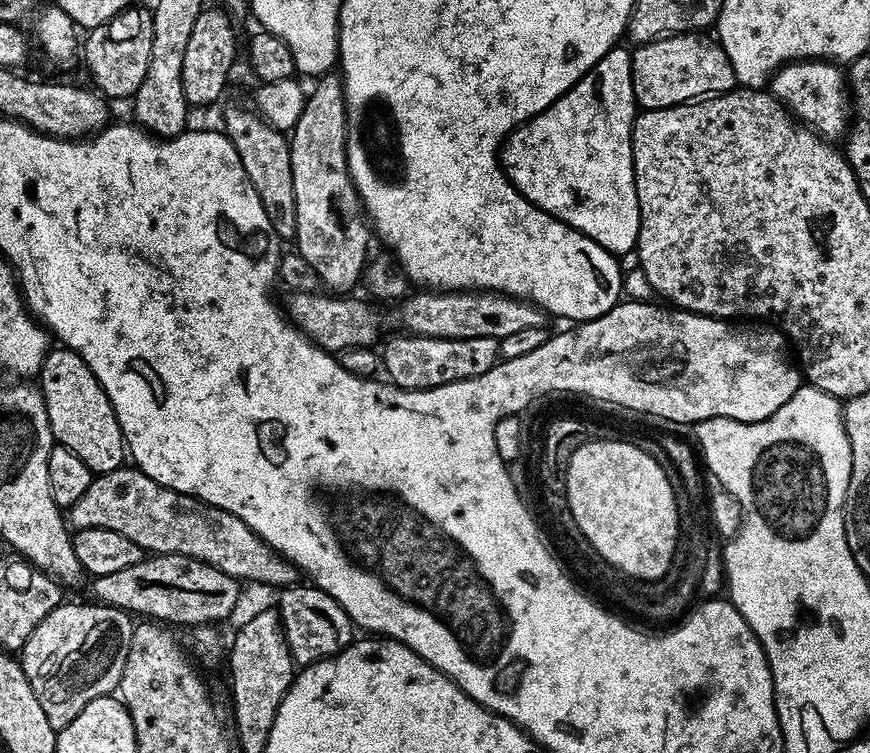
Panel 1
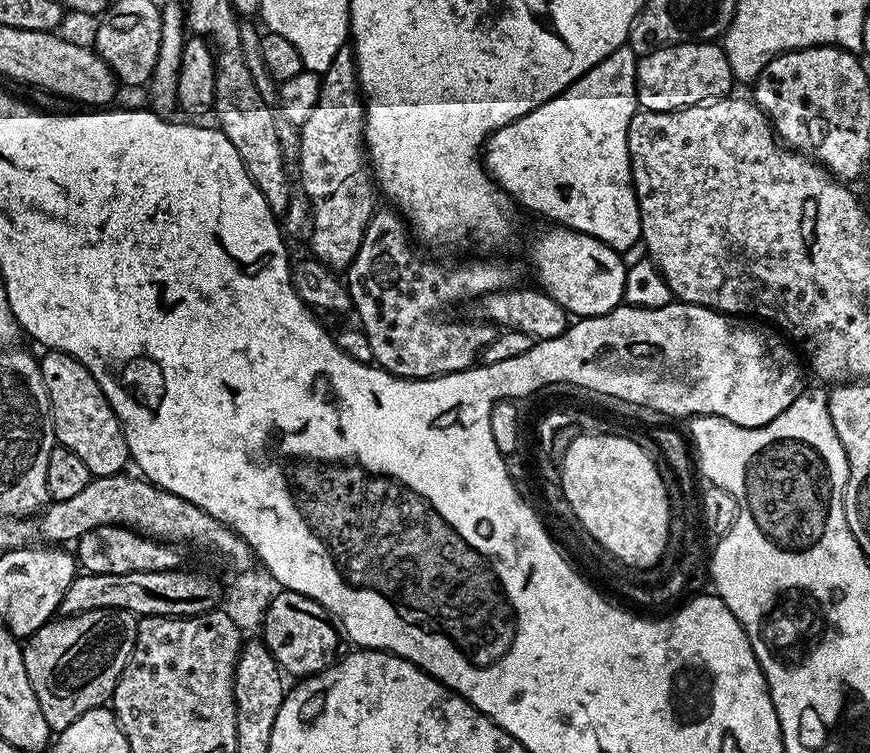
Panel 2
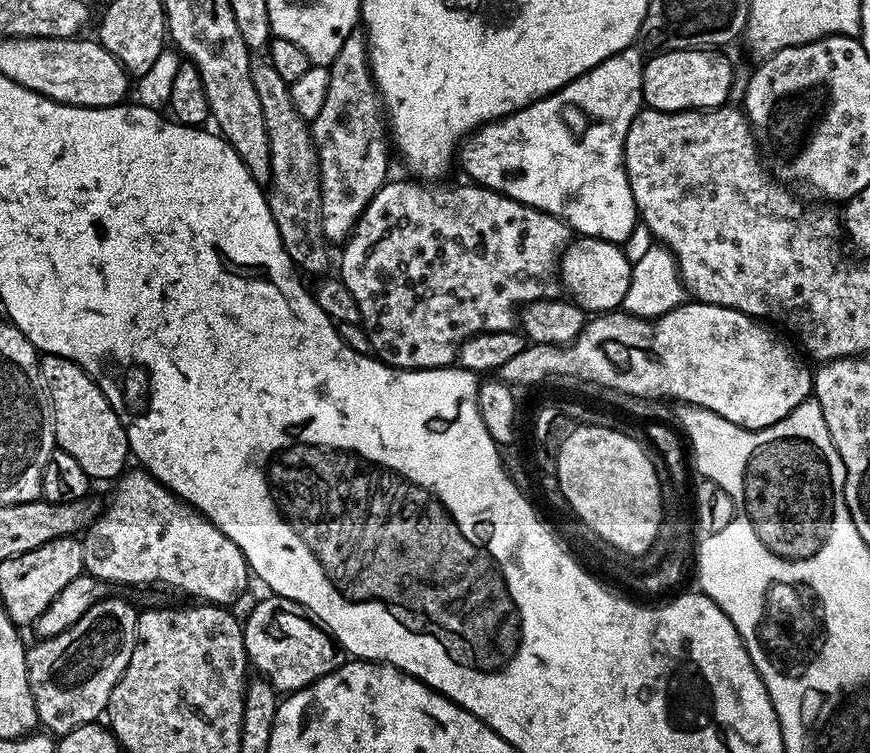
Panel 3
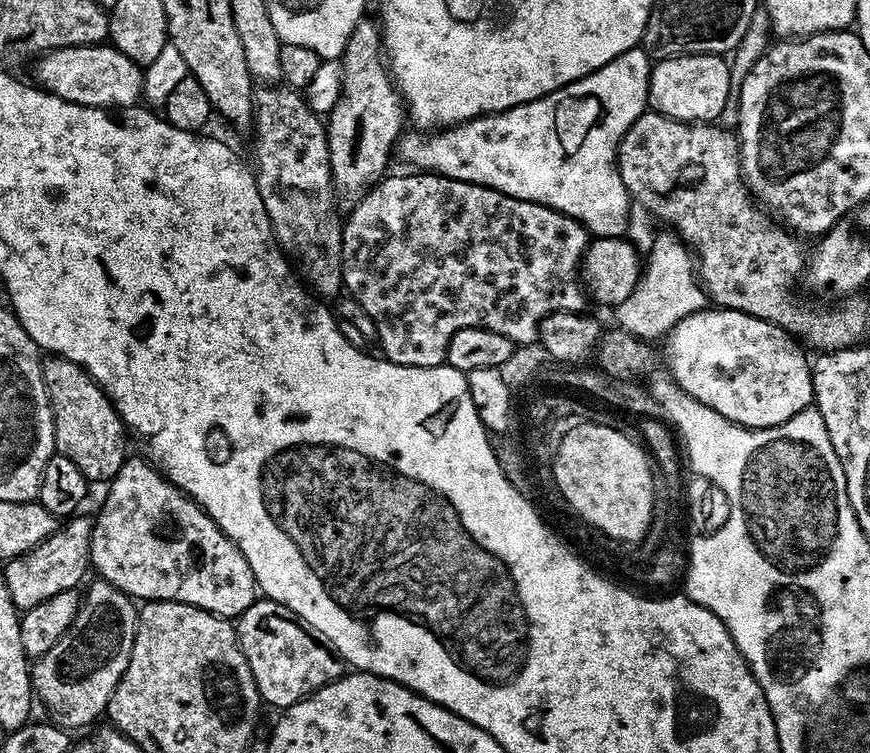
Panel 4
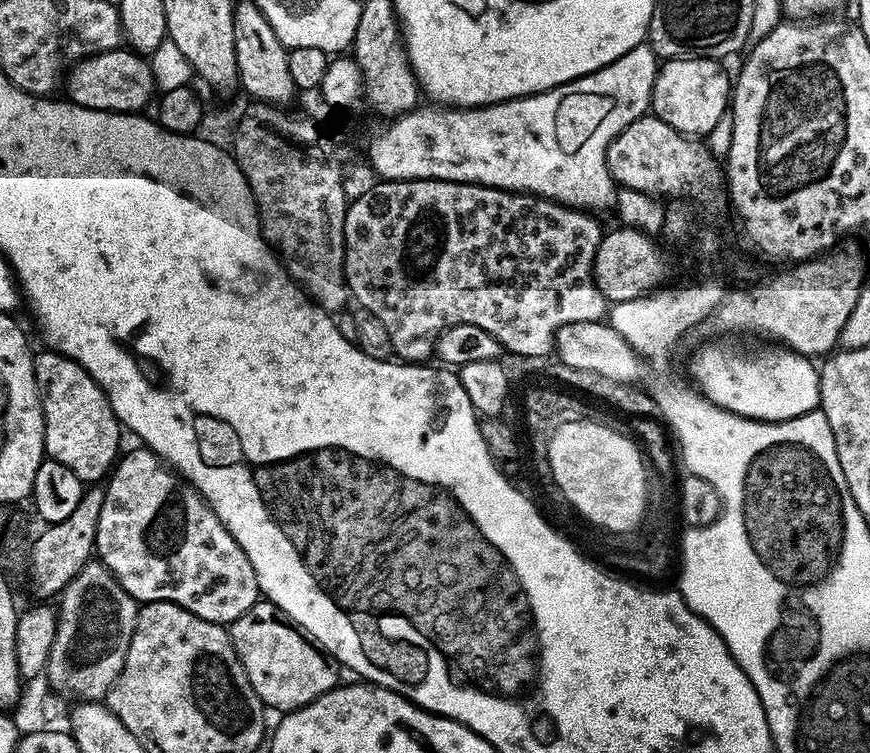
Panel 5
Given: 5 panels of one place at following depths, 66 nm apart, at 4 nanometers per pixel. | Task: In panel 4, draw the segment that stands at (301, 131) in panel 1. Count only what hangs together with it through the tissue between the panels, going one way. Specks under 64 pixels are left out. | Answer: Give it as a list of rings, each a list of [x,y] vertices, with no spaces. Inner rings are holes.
[[[365,18],[354,26],[339,61],[342,90],[326,114],[326,131],[334,200],[341,209],[351,210],[385,175],[388,155],[393,155],[394,145],[406,128],[406,105],[386,63],[380,25],[375,19]]]

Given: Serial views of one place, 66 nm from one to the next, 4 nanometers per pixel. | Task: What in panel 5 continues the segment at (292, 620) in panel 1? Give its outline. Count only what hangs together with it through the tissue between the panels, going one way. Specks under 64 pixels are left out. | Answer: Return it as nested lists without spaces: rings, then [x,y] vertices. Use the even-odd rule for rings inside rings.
[[[261,598],[254,606],[250,606],[246,614],[242,614],[232,623],[230,635],[234,650],[246,670],[246,678],[250,678],[250,686],[254,686],[254,694],[258,694],[260,701],[269,709],[277,708],[277,713],[292,712],[295,708],[306,706],[341,683],[341,665],[307,635],[303,628],[296,625],[282,609],[271,604],[269,600]]]

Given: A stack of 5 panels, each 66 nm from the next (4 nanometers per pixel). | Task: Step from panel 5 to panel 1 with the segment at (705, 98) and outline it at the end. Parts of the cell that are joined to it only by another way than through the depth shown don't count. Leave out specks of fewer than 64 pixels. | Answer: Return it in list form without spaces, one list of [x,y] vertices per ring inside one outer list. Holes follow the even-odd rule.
[[[681,34],[663,36],[649,44],[641,44],[632,52],[632,85],[636,103],[641,109],[672,108],[675,104],[686,104],[697,98],[708,98],[713,94],[731,92],[737,87],[736,75],[728,56],[715,39],[707,40],[704,34]]]

